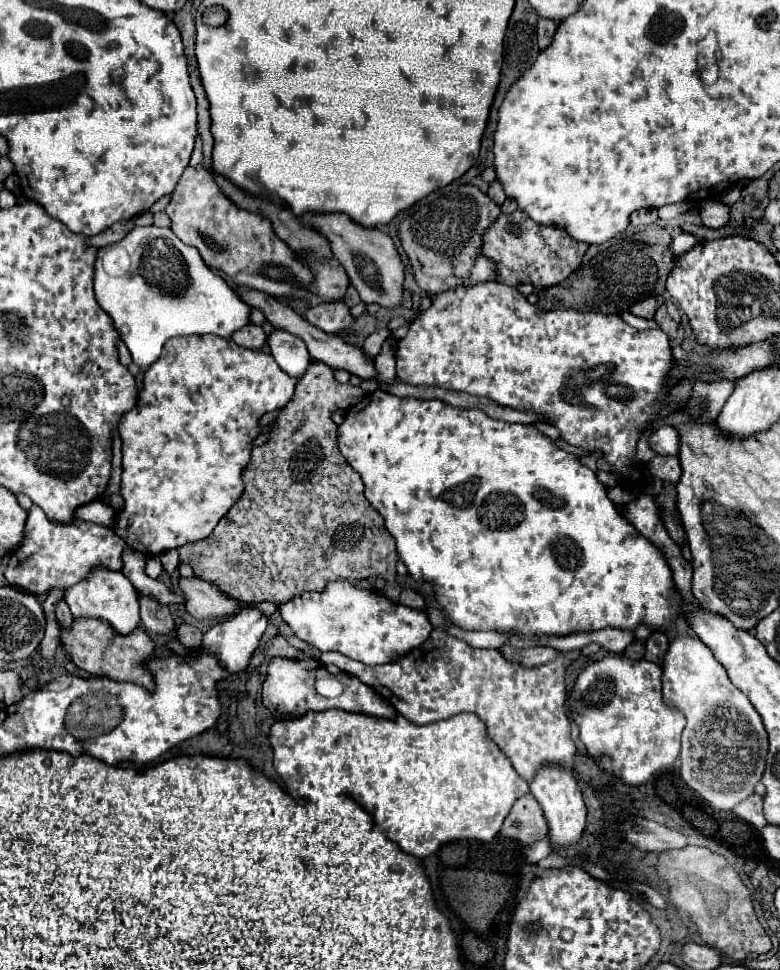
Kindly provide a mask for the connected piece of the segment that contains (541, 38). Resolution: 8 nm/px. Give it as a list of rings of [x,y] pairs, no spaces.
[[[538,19],[536,33],[538,33],[538,45],[540,45],[540,49],[548,47],[548,43],[552,41],[554,31],[556,31],[556,21],[552,21],[552,19]]]

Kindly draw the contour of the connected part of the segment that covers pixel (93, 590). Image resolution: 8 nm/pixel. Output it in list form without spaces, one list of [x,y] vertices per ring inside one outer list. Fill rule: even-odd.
[[[108,569],[94,571],[94,575],[90,575],[86,581],[72,585],[66,591],[64,601],[66,599],[68,599],[68,607],[74,615],[74,619],[102,619],[102,621],[110,623],[110,627],[114,631],[118,631],[120,635],[128,635],[140,625],[138,591],[132,587],[128,577],[120,571],[108,571]]]

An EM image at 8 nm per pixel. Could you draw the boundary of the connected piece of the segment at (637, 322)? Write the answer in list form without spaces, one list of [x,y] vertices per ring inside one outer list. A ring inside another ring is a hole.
[[[628,310],[622,311],[621,317],[626,324],[638,330],[659,328],[653,319],[636,317],[632,315]]]

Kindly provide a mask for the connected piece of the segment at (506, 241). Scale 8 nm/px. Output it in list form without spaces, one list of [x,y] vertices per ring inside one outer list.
[[[514,211],[512,215],[502,213],[496,219],[496,223],[484,233],[482,245],[484,255],[494,259],[498,265],[500,283],[508,287],[530,283],[538,289],[562,283],[570,273],[574,273],[580,267],[586,249],[586,243],[572,239],[564,229],[532,223],[530,217],[522,215],[522,211]]]

